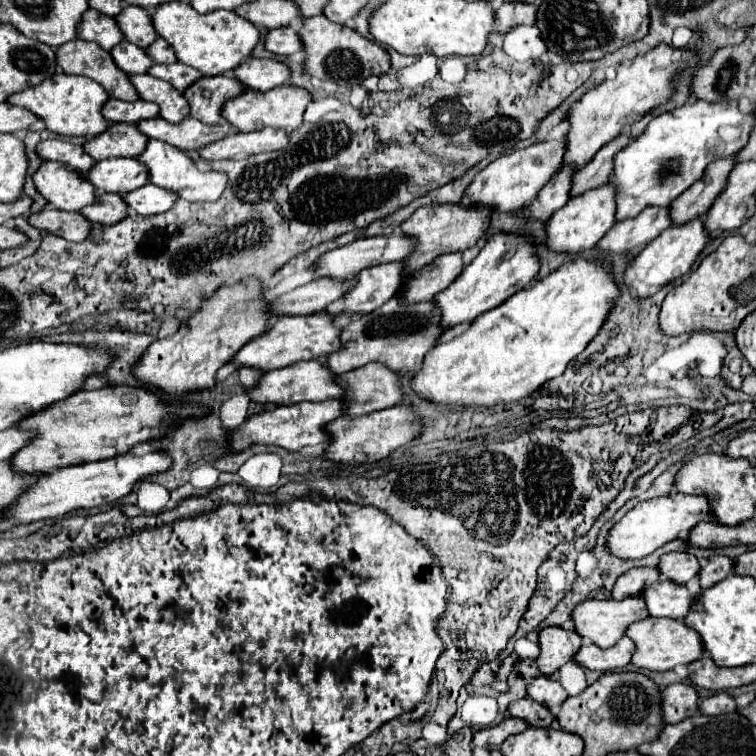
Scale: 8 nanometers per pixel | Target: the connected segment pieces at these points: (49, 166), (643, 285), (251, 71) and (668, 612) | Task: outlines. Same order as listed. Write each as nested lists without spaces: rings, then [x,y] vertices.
[[[44,161],[32,179],[48,203],[62,211],[80,211],[98,197],[96,189],[82,175],[58,161]]]
[[[694,219],[690,223],[684,225],[674,225],[668,227],[666,231],[662,231],[662,235],[658,235],[652,243],[648,243],[626,267],[624,271],[624,285],[628,289],[636,289],[636,299],[642,301],[650,295],[654,295],[656,291],[660,291],[664,285],[668,285],[670,281],[686,275],[692,267],[692,263],[696,261],[698,253],[704,249],[704,245],[710,241],[702,219]]]
[[[246,59],[242,67],[236,69],[236,77],[248,87],[256,91],[270,91],[288,83],[290,67],[278,59]]]
[[[662,577],[658,583],[646,587],[642,593],[650,617],[672,617],[682,619],[698,603],[698,593],[690,595],[688,587]]]

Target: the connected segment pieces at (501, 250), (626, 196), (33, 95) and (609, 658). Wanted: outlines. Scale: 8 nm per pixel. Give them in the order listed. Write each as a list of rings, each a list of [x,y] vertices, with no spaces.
[[[504,233],[490,237],[488,243],[478,253],[478,257],[458,275],[458,279],[450,287],[434,295],[434,305],[442,313],[440,327],[450,329],[454,325],[474,321],[478,315],[498,307],[510,295],[530,285],[536,273],[538,273],[538,257],[534,255],[528,239]]]
[[[686,101],[682,107],[666,111],[654,117],[642,135],[632,139],[632,143],[614,155],[614,173],[610,185],[616,189],[616,221],[630,219],[638,215],[644,207],[668,207],[678,199],[690,185],[702,179],[706,167],[716,159],[728,159],[736,155],[748,141],[754,127],[752,113],[742,113],[738,103],[702,103]]]
[[[58,71],[50,79],[44,79],[38,87],[30,87],[14,97],[8,99],[8,103],[30,109],[34,115],[42,117],[46,121],[46,129],[64,135],[64,137],[74,137],[74,135],[86,135],[86,137],[96,137],[106,131],[108,121],[102,115],[102,107],[110,95],[106,89],[92,79],[86,77],[74,77]]]
[[[622,637],[614,647],[610,649],[602,649],[596,643],[592,643],[590,639],[582,641],[582,649],[576,653],[576,661],[582,663],[588,669],[596,669],[596,671],[614,671],[620,669],[624,665],[630,663],[632,655],[636,651],[636,645],[630,637]]]

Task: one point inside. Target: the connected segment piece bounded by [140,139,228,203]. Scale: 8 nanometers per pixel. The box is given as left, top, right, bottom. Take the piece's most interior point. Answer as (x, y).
(170, 167)

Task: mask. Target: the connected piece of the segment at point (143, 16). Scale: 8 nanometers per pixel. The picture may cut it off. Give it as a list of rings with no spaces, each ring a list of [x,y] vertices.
[[[136,5],[124,7],[122,13],[116,15],[116,21],[118,21],[124,37],[142,49],[148,49],[150,43],[154,43],[158,39],[158,33],[154,33],[152,15],[142,7],[136,7]]]

